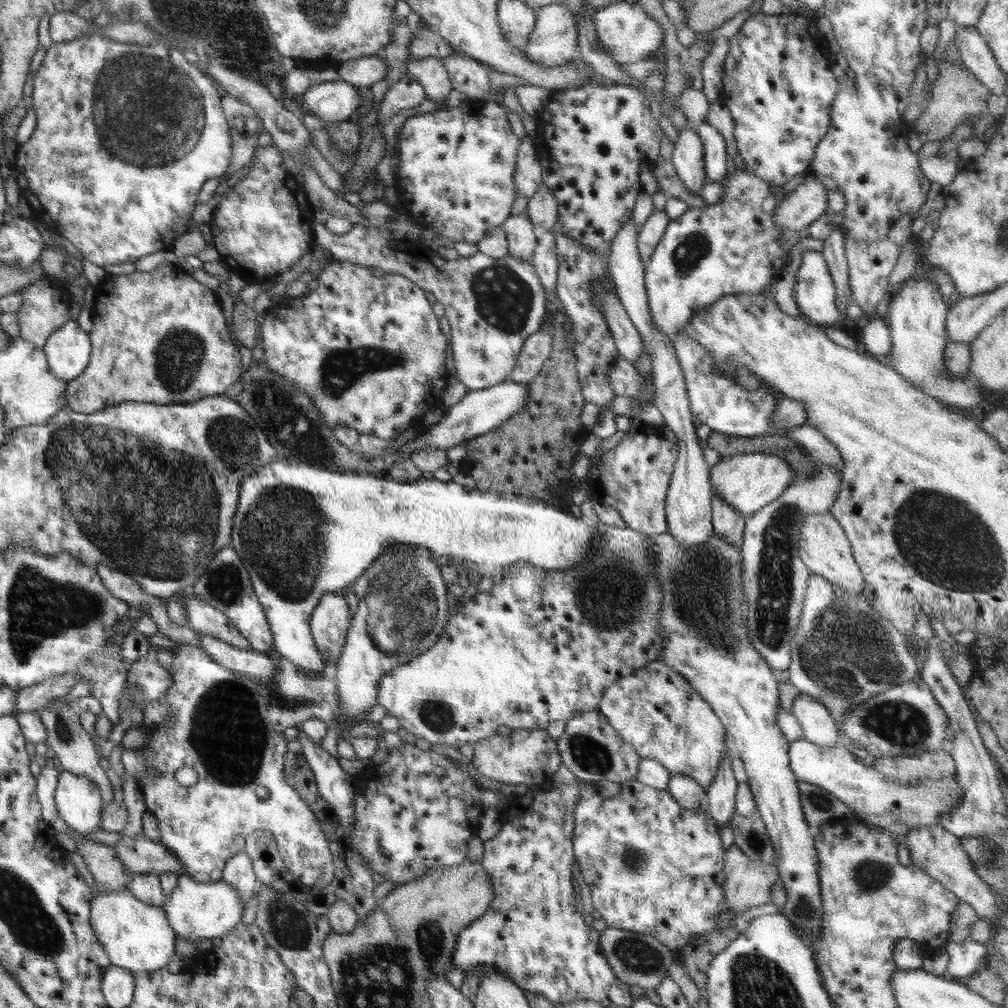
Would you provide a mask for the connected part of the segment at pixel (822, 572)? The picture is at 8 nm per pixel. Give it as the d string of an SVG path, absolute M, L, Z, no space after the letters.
M830 511L810 514L802 519L801 531L798 533L799 557L813 574L828 580L837 589L853 596L863 594L864 580L860 567L854 560L852 547L844 528Z

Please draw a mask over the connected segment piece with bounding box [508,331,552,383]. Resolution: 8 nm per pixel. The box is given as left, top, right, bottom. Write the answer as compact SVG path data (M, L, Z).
M539 331L532 334L525 342L518 356L516 365L508 380L516 383L532 381L542 369L552 350L550 334Z

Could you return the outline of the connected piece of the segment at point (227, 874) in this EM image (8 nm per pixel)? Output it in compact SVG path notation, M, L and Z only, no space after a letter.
M244 850L226 861L222 879L238 891L240 899L244 901L244 906L254 894L253 888L258 887L258 880L252 868L252 860Z

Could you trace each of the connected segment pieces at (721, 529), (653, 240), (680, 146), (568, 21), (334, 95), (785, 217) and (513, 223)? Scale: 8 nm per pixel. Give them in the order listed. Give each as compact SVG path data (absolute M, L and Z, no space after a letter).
M720 495L713 496L711 512L714 534L728 543L742 544L746 517Z
M653 207L652 213L644 221L644 225L638 232L638 253L640 253L644 268L655 251L656 245L666 232L666 226L669 223L668 218L669 216L664 211Z
M691 124L681 128L680 135L674 142L671 161L688 191L700 196L700 189L708 182L704 170L704 145Z
M564 3L540 7L536 13L536 24L529 44L520 49L544 67L570 62L579 50L576 15L570 13Z
M338 80L310 85L298 101L306 108L305 112L327 122L349 120L360 105L359 98L355 85Z
M814 175L783 196L774 210L774 222L782 233L795 234L807 228L828 209L828 190Z
M528 213L511 215L502 223L508 241L508 254L524 261L531 260L539 231L532 225Z

